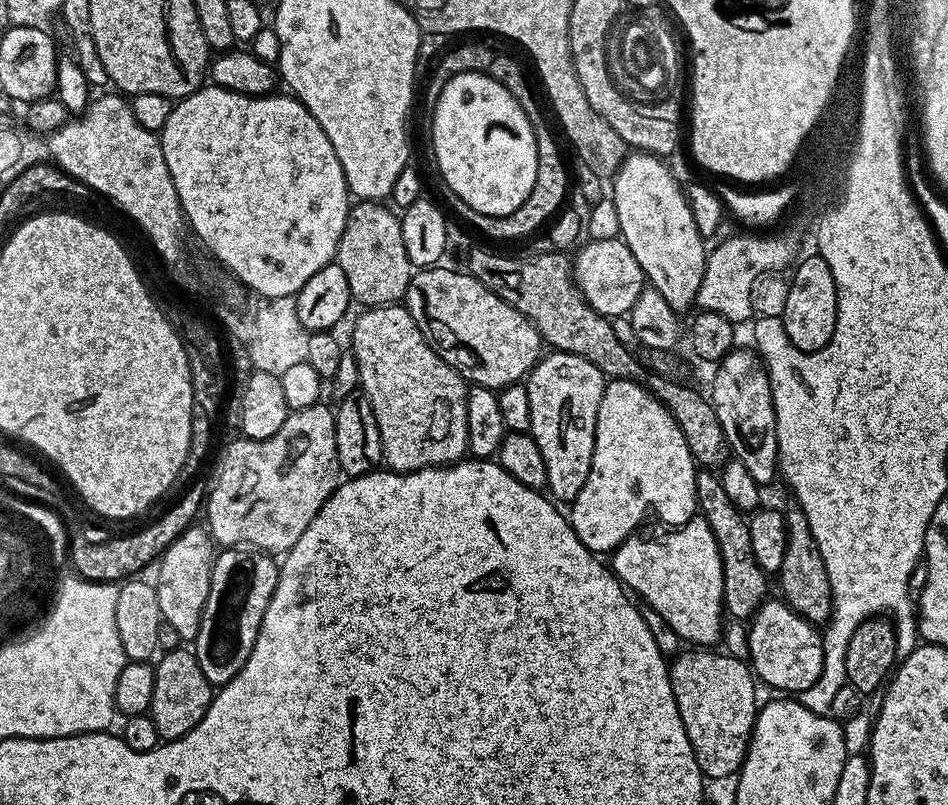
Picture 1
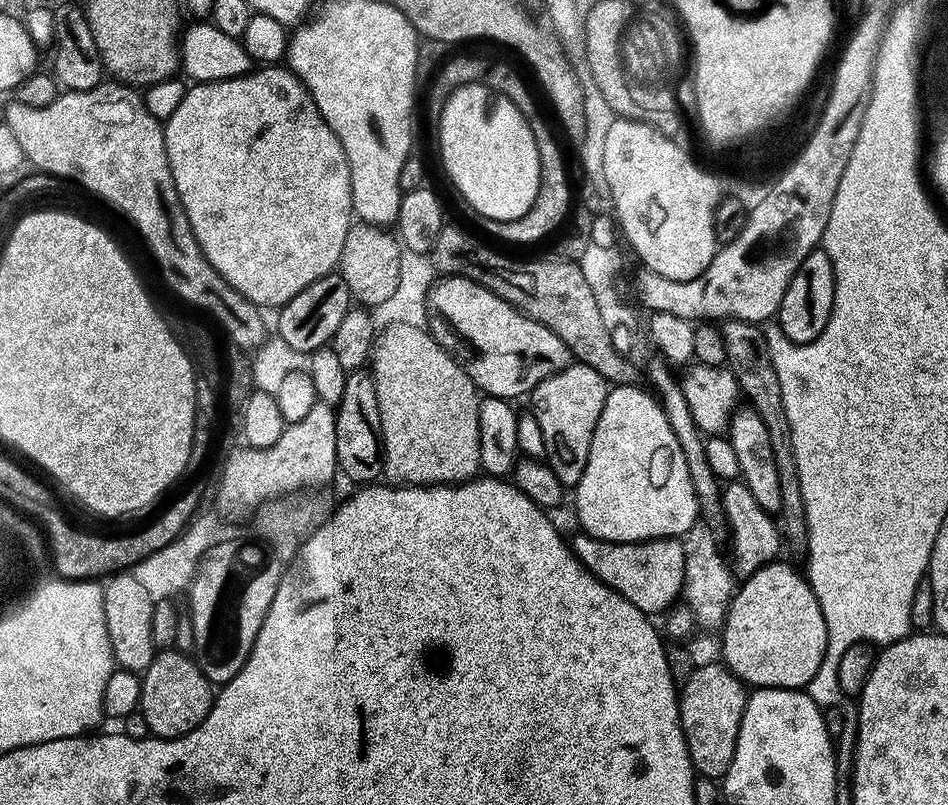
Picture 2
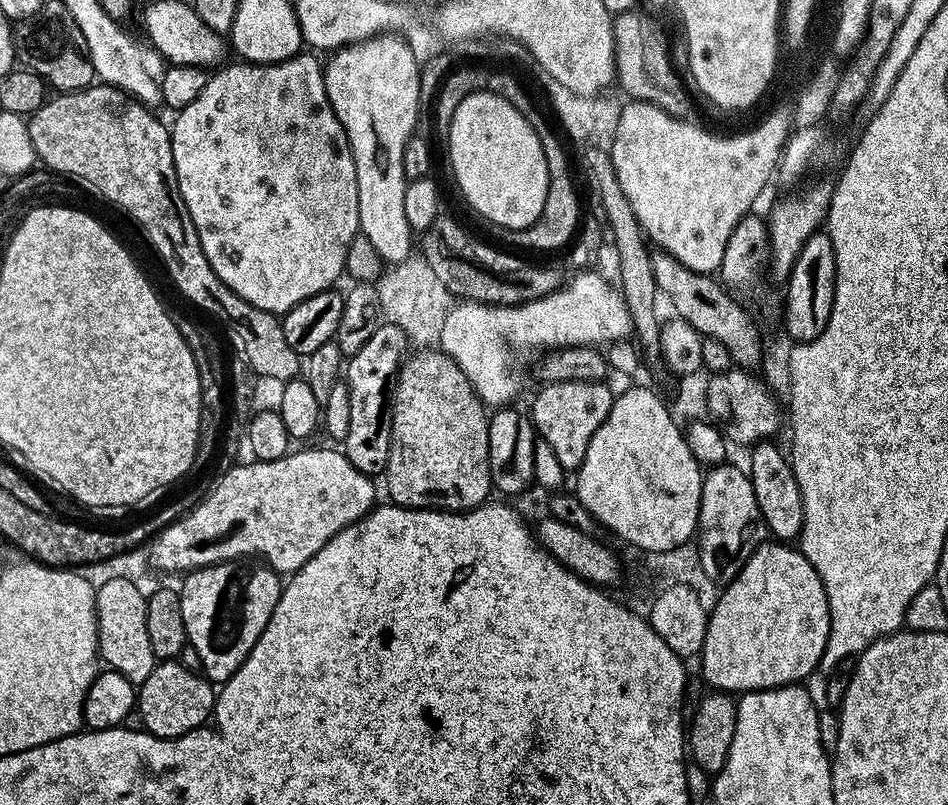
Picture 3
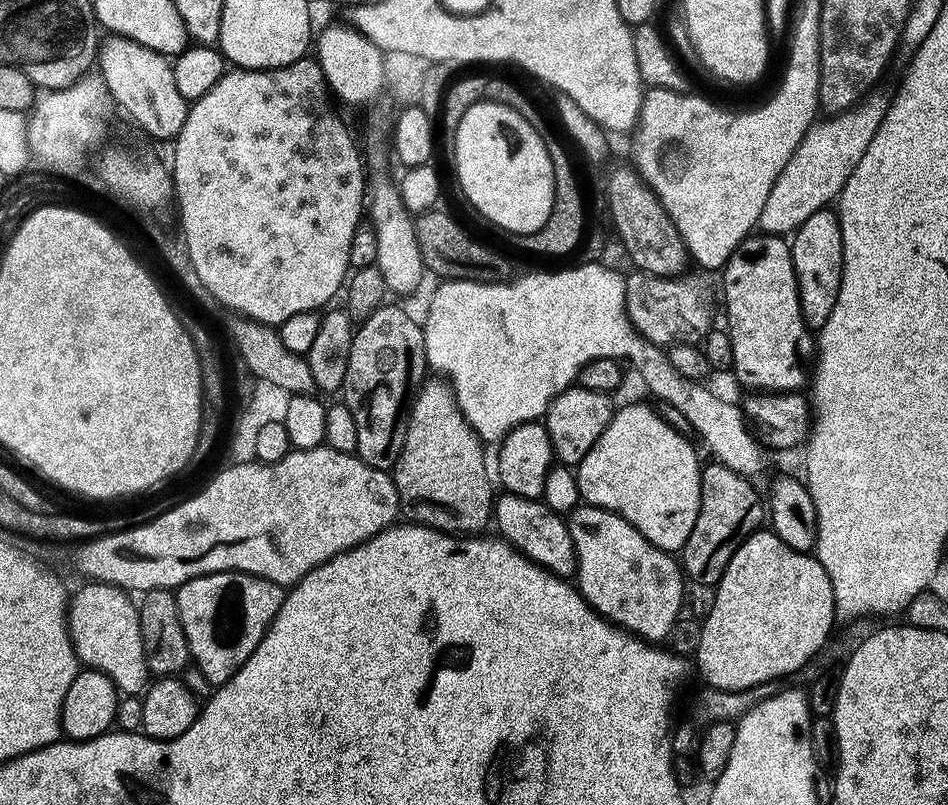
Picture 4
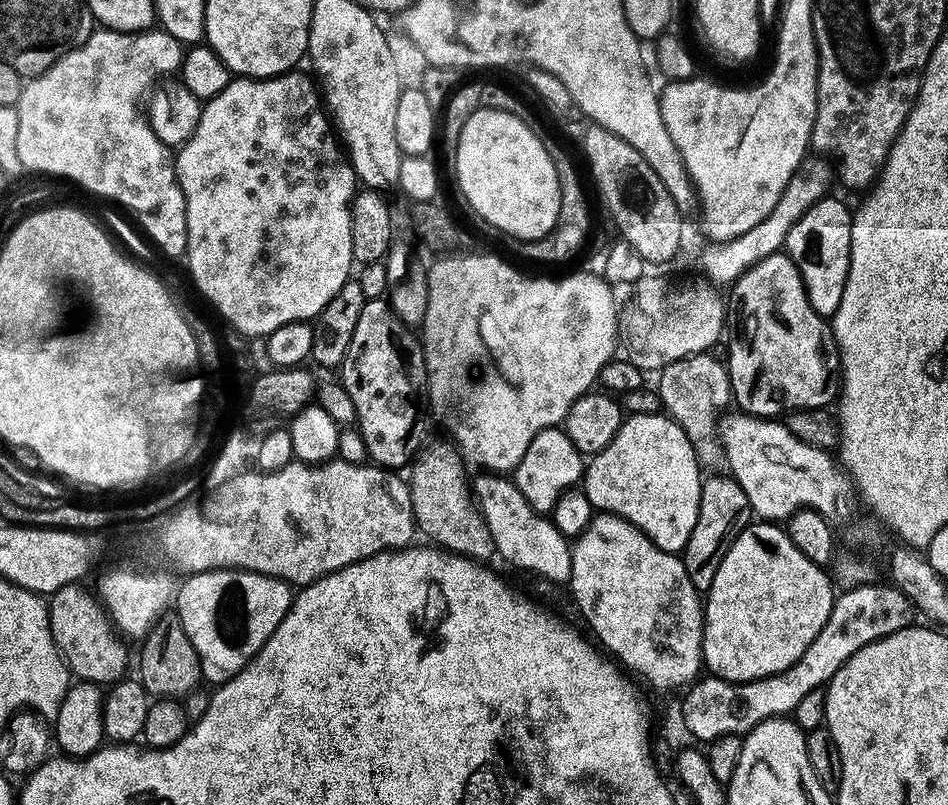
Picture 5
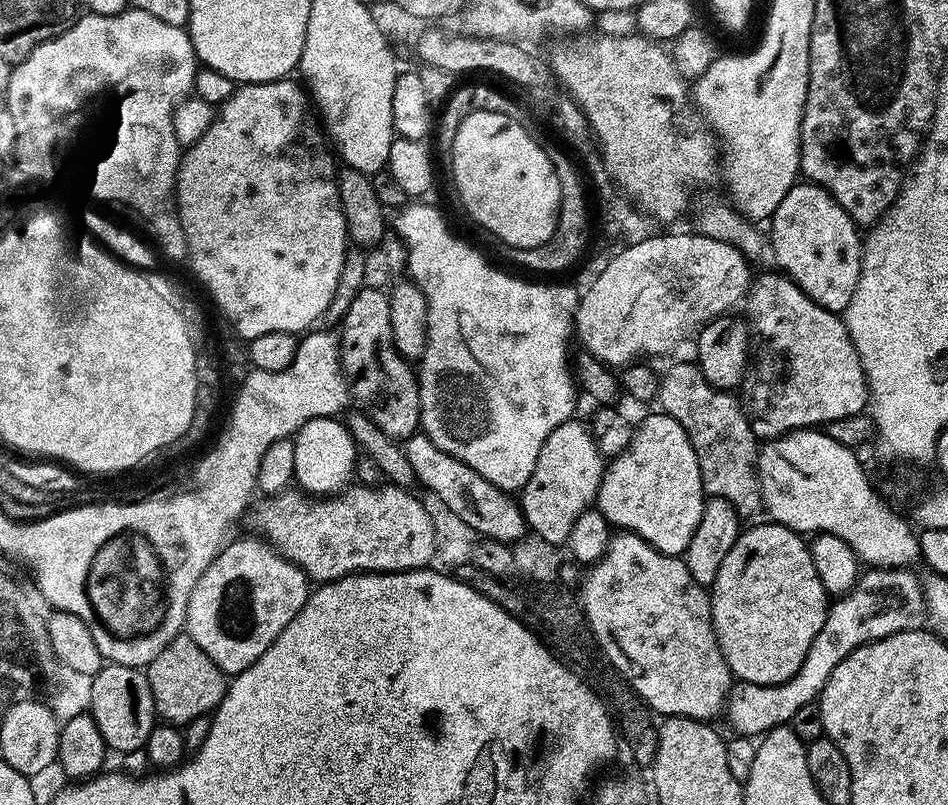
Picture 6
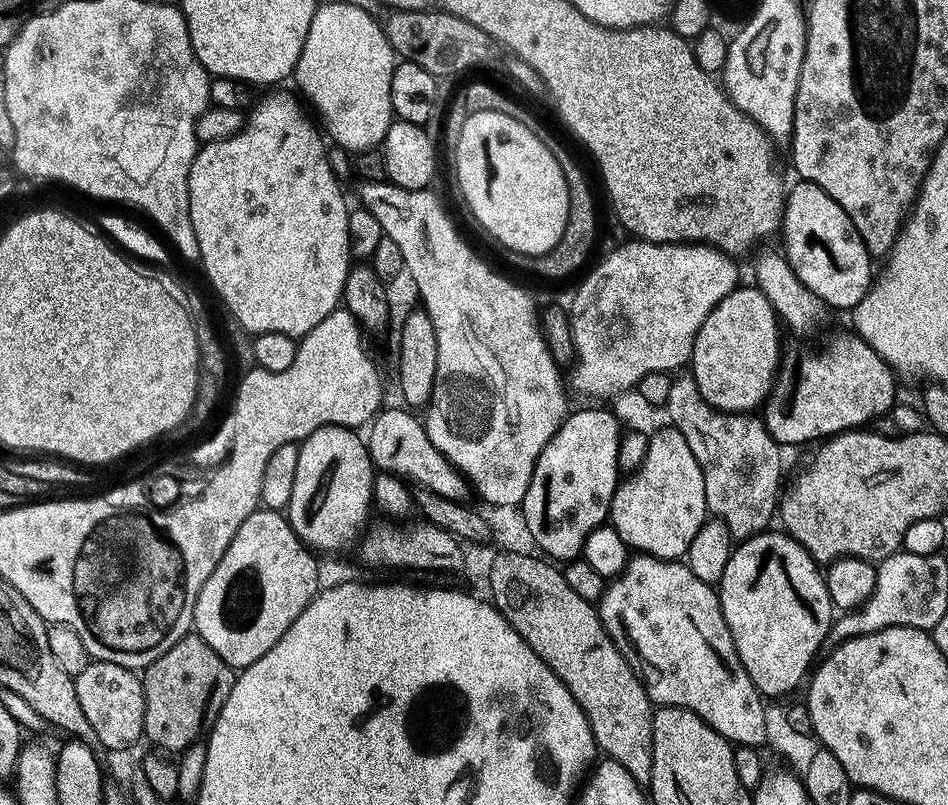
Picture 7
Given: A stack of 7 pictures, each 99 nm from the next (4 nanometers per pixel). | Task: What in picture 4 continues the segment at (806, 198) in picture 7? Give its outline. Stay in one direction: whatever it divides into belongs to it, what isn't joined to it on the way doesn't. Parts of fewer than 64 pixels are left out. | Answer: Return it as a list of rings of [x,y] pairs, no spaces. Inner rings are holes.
[[[832,210],[810,214],[810,218],[806,218],[806,222],[802,222],[802,226],[796,229],[790,243],[796,271],[796,285],[800,291],[800,309],[809,329],[819,330],[826,322],[826,318],[830,318],[830,310],[834,310],[834,302],[838,302],[838,290],[842,282],[842,230],[839,215]]]

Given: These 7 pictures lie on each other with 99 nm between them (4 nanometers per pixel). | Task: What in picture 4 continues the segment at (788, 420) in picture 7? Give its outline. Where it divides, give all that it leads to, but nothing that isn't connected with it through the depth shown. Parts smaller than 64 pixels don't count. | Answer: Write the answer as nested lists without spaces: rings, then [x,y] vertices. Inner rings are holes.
[[[753,234],[747,236],[734,250],[734,254],[724,263],[722,269],[724,275],[724,312],[728,315],[728,324],[726,331],[730,338],[730,346],[733,347],[733,362],[731,371],[736,374],[736,380],[740,384],[745,384],[748,390],[759,390],[761,393],[769,392],[797,392],[809,383],[810,369],[814,364],[813,341],[808,341],[810,329],[808,323],[804,320],[804,315],[800,309],[800,291],[796,285],[796,271],[794,270],[794,262],[792,261],[791,243],[783,236],[769,236],[767,234]]]

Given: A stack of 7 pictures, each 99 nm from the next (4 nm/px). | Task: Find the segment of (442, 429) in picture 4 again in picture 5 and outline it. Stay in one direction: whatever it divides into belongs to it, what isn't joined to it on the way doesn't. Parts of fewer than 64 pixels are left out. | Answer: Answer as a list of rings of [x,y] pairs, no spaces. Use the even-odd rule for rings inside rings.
[[[451,443],[421,447],[411,465],[410,498],[416,519],[416,527],[429,536],[429,541],[441,549],[455,552],[477,562],[488,562],[496,556],[494,538],[490,538],[490,526],[482,518],[470,487],[469,473],[464,473],[465,457]]]

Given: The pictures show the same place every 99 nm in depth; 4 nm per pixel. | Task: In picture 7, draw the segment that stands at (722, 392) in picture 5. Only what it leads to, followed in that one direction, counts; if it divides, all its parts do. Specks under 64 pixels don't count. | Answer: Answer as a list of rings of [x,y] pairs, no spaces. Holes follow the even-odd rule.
[[[691,374],[680,375],[672,381],[670,398],[667,402],[673,419],[671,427],[677,428],[682,438],[686,438],[687,444],[690,445],[690,454],[694,454],[702,470],[709,513],[715,519],[721,520],[730,530],[733,539],[737,541],[765,531],[771,525],[768,523],[777,515],[778,497],[782,491],[782,483],[780,484],[781,445],[777,444],[776,439],[766,430],[763,419],[759,415],[719,412],[706,402],[706,398],[702,398],[696,380]]]

